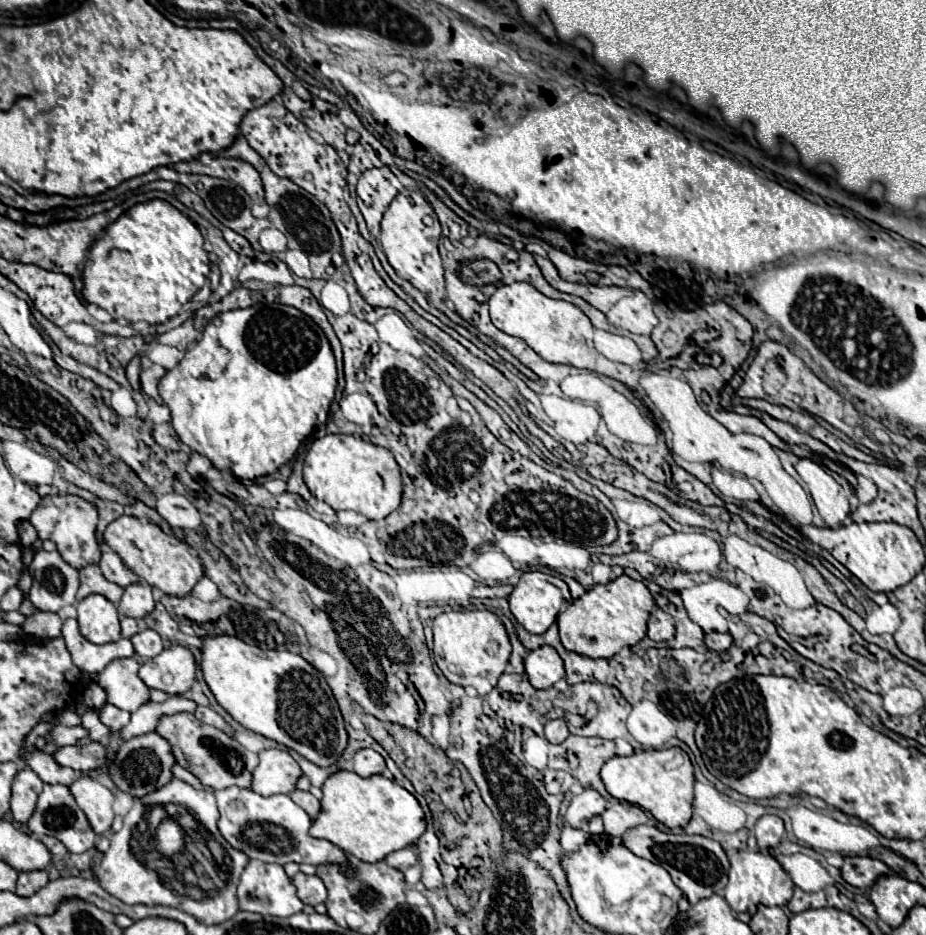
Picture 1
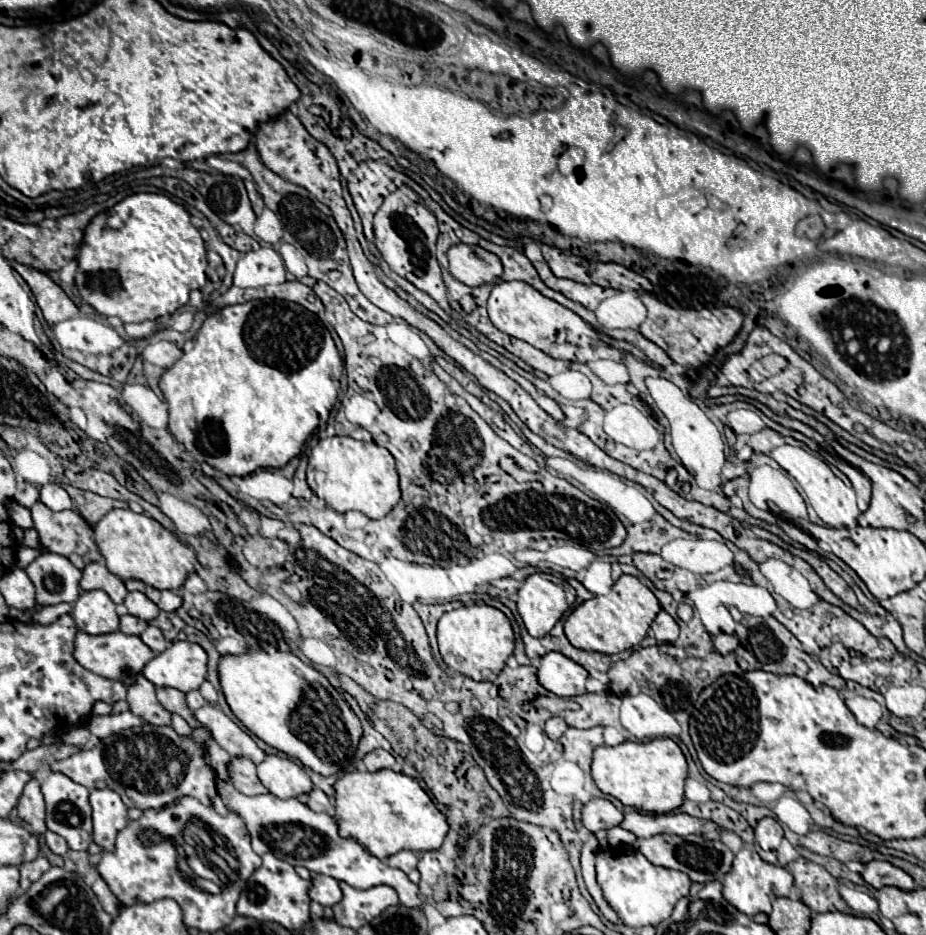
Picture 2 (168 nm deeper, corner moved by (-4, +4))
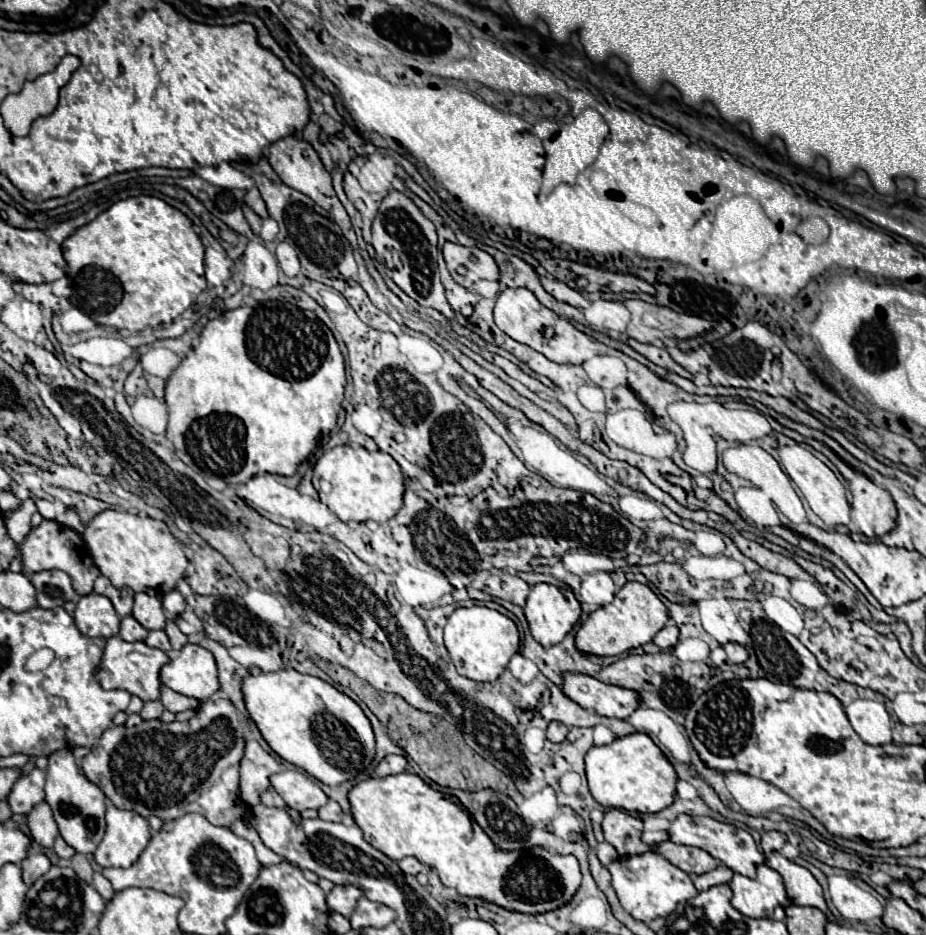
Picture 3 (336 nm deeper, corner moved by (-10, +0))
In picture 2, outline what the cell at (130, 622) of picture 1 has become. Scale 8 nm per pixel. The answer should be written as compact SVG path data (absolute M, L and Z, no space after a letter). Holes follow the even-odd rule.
M125 614L125 616L121 616L121 628L119 630L123 634L135 634L135 636L139 636L147 626L149 624L145 620L139 620L139 618L131 616L131 614Z

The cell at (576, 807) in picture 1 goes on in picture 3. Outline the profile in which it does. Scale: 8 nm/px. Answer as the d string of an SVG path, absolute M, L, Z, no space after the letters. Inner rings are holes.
M611 808L605 812L601 826L605 840L613 844L621 856L635 856L649 850L649 846L641 842L643 832L641 818L631 816L629 812L619 808Z

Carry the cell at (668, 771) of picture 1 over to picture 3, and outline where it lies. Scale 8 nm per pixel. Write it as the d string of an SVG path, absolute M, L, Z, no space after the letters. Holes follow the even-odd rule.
M641 732L617 738L607 746L593 746L585 756L585 772L593 798L607 808L655 814L675 800L677 772L659 746Z

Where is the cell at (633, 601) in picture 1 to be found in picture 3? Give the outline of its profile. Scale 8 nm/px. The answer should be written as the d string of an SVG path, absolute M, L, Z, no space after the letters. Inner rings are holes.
M627 582L617 592L611 604L605 604L587 616L587 620L575 632L575 646L585 654L617 656L651 642L651 638L665 626L667 620L669 614L665 604L649 586L639 582Z

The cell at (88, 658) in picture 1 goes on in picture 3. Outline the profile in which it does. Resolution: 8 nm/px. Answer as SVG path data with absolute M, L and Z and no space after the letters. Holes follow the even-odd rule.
M111 636L105 640L101 664L95 670L95 678L105 690L127 690L133 696L139 696L143 702L159 698L159 670L169 662L169 656L157 648L147 646L145 642L125 642L119 636Z

